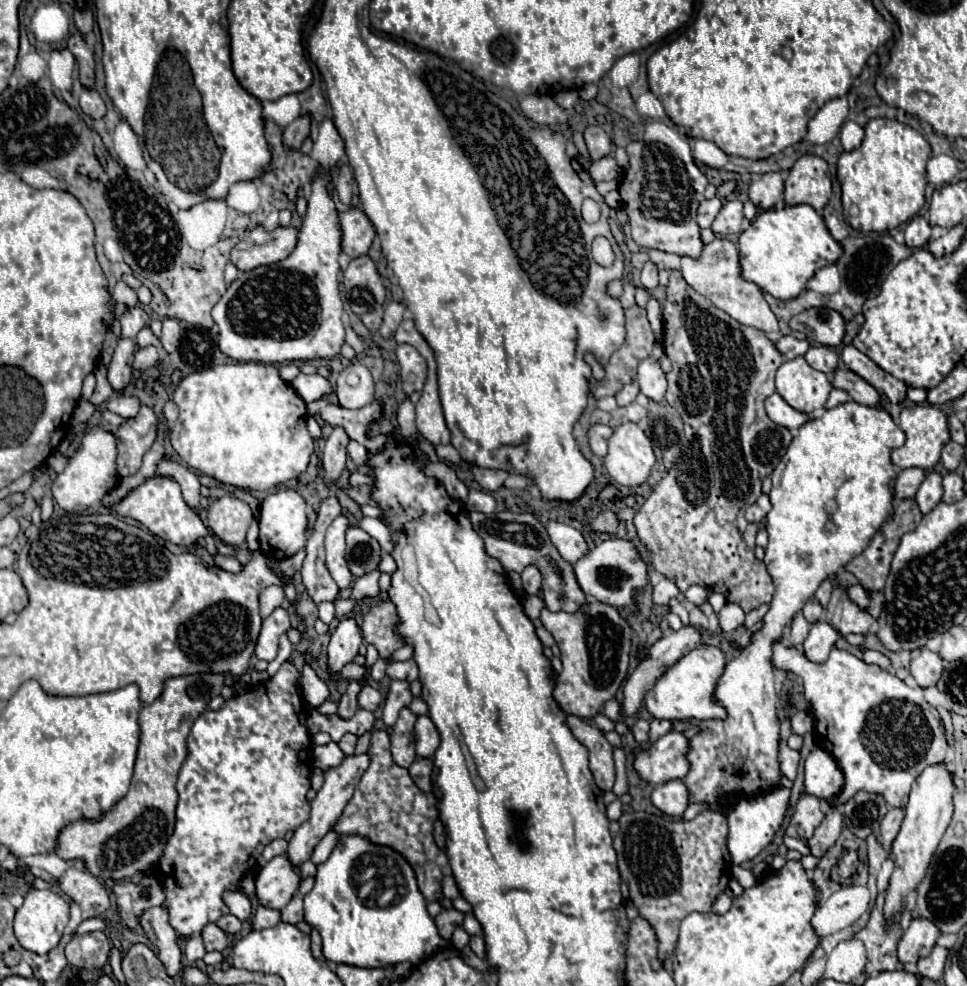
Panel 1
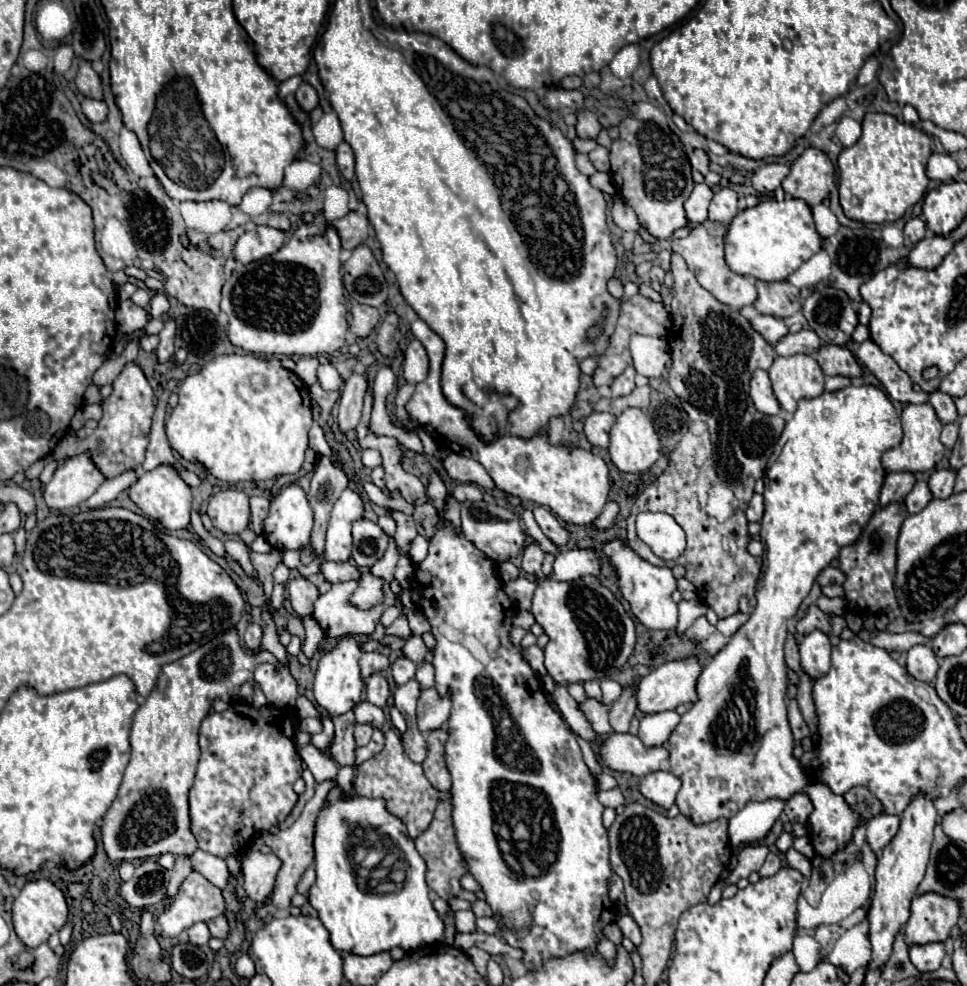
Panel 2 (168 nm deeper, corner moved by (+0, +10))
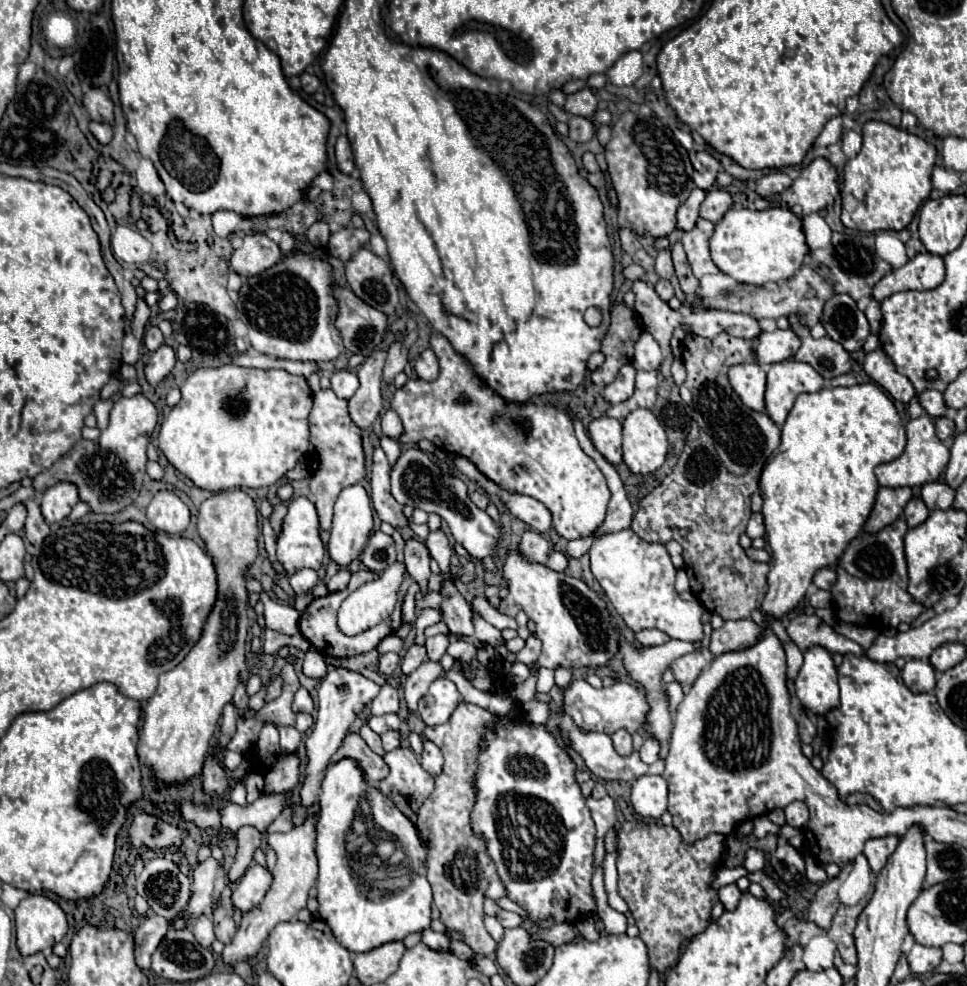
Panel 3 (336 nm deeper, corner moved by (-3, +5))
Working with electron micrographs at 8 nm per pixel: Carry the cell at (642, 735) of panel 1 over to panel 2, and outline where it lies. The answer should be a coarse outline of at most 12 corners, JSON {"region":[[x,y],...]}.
{"region":[[676,711],[644,715],[638,737],[648,747],[664,745],[680,723]]}

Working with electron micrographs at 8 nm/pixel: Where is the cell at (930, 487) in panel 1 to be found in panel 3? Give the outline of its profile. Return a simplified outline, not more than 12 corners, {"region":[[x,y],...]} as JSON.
{"region":[[921,500],[905,508],[909,528],[923,524],[929,510]]}

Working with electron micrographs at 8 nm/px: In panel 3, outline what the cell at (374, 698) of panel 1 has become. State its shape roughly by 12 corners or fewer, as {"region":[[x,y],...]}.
{"region":[[383,686],[371,702],[373,716],[399,712],[399,692]]}

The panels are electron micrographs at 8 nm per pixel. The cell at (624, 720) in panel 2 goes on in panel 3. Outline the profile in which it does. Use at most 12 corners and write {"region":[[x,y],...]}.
{"region":[[617,730],[613,746],[621,756],[633,752],[631,734]]}

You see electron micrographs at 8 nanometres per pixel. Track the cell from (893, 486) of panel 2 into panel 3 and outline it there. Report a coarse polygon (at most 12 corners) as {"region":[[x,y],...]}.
{"region":[[879,488],[865,532],[879,532],[899,518],[911,488]]}

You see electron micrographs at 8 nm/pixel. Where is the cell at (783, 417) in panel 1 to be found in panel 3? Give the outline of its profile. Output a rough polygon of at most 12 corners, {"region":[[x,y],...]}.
{"region":[[755,362],[731,366],[741,402],[765,410],[765,370]]}

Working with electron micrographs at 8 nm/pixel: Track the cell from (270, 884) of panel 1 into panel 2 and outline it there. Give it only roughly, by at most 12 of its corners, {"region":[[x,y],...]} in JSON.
{"region":[[250,851],[242,861],[244,889],[264,903],[282,861]]}

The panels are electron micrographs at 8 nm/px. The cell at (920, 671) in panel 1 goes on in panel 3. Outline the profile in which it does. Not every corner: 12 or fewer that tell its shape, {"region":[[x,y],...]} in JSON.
{"region":[[907,660],[901,670],[913,694],[933,692],[935,670],[927,660]]}

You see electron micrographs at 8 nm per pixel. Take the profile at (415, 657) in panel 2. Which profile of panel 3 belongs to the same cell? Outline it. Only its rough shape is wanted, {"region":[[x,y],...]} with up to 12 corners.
{"region":[[449,634],[427,638],[427,656],[439,660],[445,654]]}

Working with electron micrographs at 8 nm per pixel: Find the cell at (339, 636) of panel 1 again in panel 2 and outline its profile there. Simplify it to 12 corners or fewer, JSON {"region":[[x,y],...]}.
{"region":[[344,635],[324,651],[314,697],[328,717],[362,701],[360,645]]}

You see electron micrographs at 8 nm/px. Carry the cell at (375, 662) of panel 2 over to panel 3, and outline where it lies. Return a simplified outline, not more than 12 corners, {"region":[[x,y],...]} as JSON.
{"region":[[387,652],[379,658],[381,674],[393,676],[399,668],[399,654]]}

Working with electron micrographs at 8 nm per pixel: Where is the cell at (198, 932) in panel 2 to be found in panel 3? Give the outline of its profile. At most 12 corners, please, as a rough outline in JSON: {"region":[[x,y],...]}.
{"region":[[209,916],[193,922],[193,934],[203,948],[215,940],[213,922]]}

